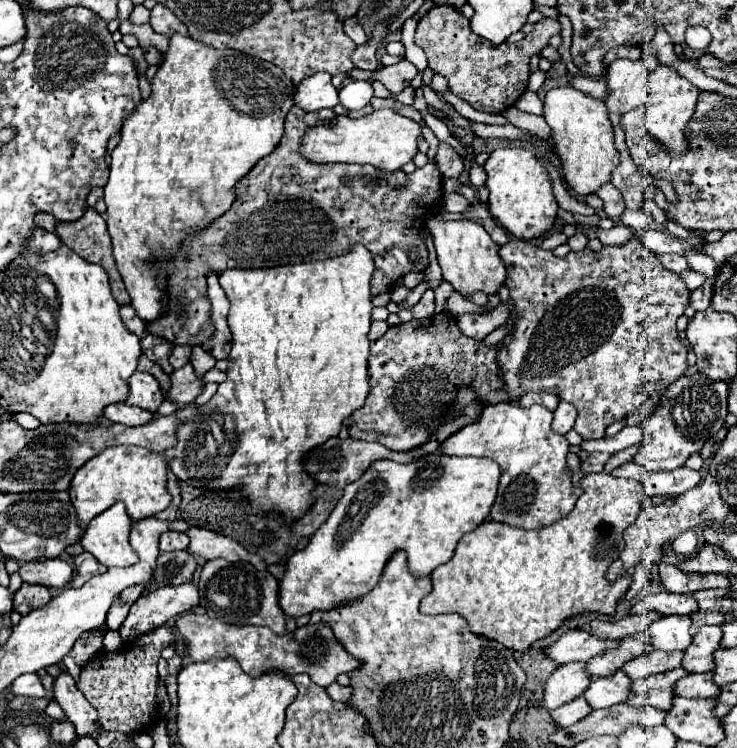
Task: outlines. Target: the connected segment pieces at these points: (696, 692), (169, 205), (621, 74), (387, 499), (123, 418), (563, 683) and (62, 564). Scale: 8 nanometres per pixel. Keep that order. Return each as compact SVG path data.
M705 672L705 674L689 674L685 678L681 678L675 684L675 692L677 696L683 698L717 698L719 696L719 686L713 682L713 672Z
M173 34L171 36L171 44L169 44L169 52L163 56L163 64L159 66L153 82L151 82L151 96L147 100L143 100L135 112L125 118L123 128L121 128L121 142L117 144L117 148L111 152L111 174L109 174L109 182L105 186L105 204L107 204L107 212L105 212L105 220L107 220L107 228L109 234L113 238L113 256L119 268L119 274L125 282L125 288L131 296L131 306L135 308L137 316L143 322L155 322L157 318L161 318L163 312L163 290L157 284L159 278L159 270L161 274L165 274L167 278L173 274L175 270L175 256L179 254L181 246L185 244L185 240L189 240L195 232L211 226L215 222L215 218L219 218L223 212L229 210L229 206L235 202L237 194L235 194L235 186L237 182L249 174L249 170L267 154L271 154L275 150L275 146L279 144L281 136L283 136L283 122L285 116L289 112L289 108L293 106L293 82L283 74L283 70L279 70L275 64L265 62L261 58L237 52L237 50L215 50L211 46L205 46L189 36L181 36L181 34Z
M613 60L607 68L609 96L607 110L611 124L617 126L623 112L637 108L647 98L647 68L643 60Z
M441 452L429 454L411 464L397 464L393 460L375 462L359 480L345 486L345 494L327 522L311 536L303 550L289 558L285 576L279 582L279 608L285 616L299 618L315 610L331 610L331 606L355 602L355 598L363 598L367 590L377 586L383 566L397 550L407 552L409 570L417 570L417 576L429 576L437 566L453 558L463 534L475 530L487 520L495 502L499 476L499 466L489 458L451 458Z
M119 402L119 404L111 404L105 408L105 418L109 418L111 422L117 422L117 424L123 424L123 426L141 426L141 424L151 422L153 414Z
M585 662L563 664L549 676L543 702L549 710L555 710L557 706L579 698L583 690L587 690L587 686L591 686L591 674L587 674Z
M59 558L35 560L35 562L21 564L19 576L27 584L65 588L65 584L71 582L71 578L73 578L73 568L65 560L59 560Z

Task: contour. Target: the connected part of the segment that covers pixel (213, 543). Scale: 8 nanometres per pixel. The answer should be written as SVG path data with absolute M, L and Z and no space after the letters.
M189 528L185 532L189 536L189 552L195 556L201 556L205 560L213 560L213 558L225 558L229 562L251 562L255 568L265 570L265 562L259 556L249 554L243 546L239 546L239 542L215 534L213 530L203 530L203 528Z

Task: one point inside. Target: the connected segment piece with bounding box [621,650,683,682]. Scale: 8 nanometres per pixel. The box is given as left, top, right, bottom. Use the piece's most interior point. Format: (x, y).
(655, 662)

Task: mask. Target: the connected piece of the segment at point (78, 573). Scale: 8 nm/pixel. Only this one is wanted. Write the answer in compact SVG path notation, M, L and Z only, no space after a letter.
M83 552L81 556L75 558L75 578L73 578L71 586L73 588L79 588L89 578L93 578L95 574L101 574L101 572L105 572L105 568L99 566L99 562L93 556L87 556L87 552Z

